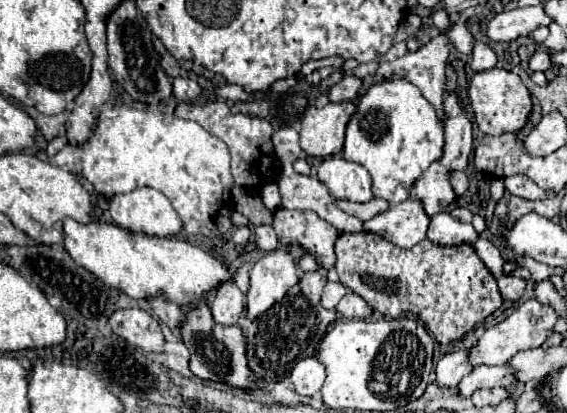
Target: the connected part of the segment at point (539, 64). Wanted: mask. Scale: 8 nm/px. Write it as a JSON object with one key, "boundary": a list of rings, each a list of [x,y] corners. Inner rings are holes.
{"boundary":[[[535,51],[533,55],[531,55],[531,59],[529,59],[529,67],[531,67],[531,71],[547,71],[547,69],[551,69],[551,59],[549,59],[549,53],[545,53],[545,51]]]}

